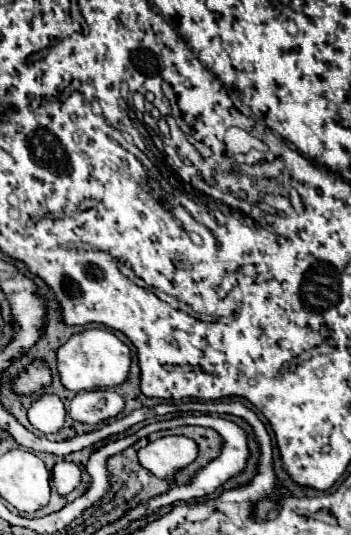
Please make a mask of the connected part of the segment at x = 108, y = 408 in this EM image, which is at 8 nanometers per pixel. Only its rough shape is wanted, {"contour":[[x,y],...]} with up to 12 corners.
{"contour":[[79,392],[69,416],[79,424],[101,424],[125,408],[117,392]]}

